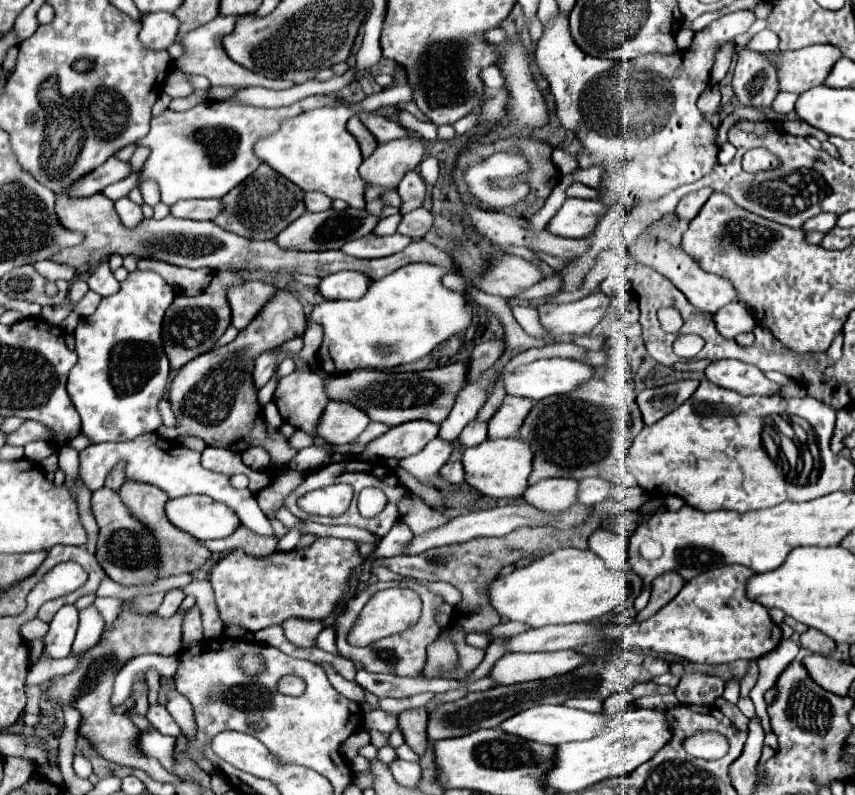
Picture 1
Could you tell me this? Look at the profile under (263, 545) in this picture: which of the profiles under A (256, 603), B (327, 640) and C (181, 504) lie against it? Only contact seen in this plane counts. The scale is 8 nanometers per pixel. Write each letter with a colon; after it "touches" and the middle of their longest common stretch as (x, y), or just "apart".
A: touches (254, 555)
B: apart
C: touches (223, 537)

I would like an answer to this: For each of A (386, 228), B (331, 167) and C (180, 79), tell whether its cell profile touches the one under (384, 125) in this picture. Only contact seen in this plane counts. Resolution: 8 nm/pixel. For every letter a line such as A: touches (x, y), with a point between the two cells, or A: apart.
A: apart
B: touches (365, 109)
C: apart

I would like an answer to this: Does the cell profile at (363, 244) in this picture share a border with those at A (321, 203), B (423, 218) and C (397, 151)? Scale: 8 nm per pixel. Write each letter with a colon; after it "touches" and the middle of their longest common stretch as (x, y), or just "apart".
A: apart
B: touches (406, 235)
C: apart

